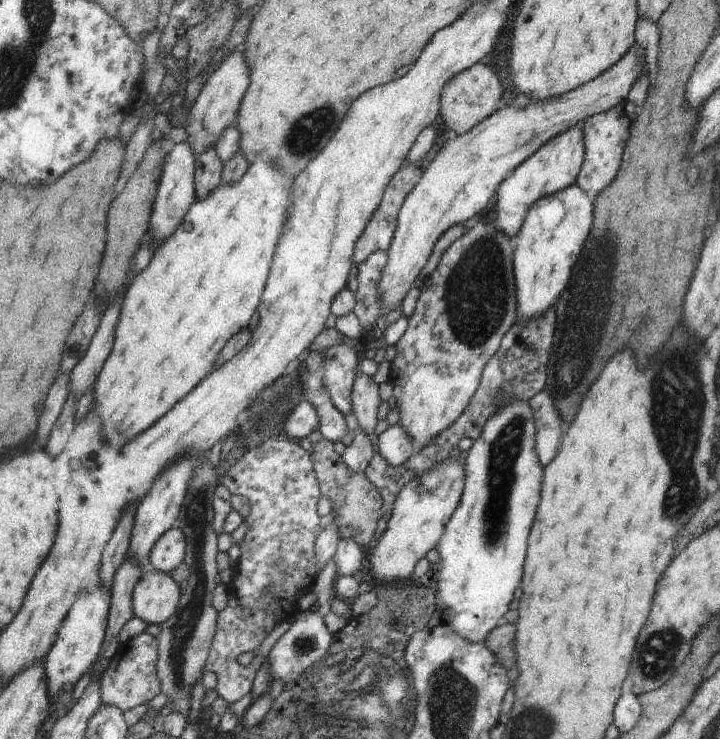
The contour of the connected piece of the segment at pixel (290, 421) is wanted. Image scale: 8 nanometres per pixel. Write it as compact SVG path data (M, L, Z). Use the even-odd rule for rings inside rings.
M302 400L292 409L284 424L284 436L295 442L300 438L307 438L312 432L319 429L317 408L308 401Z

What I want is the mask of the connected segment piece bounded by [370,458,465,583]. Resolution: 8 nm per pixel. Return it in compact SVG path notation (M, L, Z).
M448 458L411 480L398 493L390 520L370 558L375 582L406 582L411 578L418 560L424 558L432 548L437 548L446 524L460 504L465 483L463 468L456 460Z

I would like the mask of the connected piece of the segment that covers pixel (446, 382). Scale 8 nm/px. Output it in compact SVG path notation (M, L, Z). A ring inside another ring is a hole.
M478 220L474 226L469 226L464 236L455 240L446 252L439 258L436 270L428 276L426 280L419 283L421 296L417 301L414 313L408 318L408 327L400 340L395 344L396 356L391 362L389 372L389 380L393 386L393 396L396 400L396 407L399 410L399 423L402 428L409 434L414 442L414 446L424 448L428 446L444 429L449 426L464 412L464 409L471 401L472 395L479 387L484 367L488 361L494 356L501 345L502 337L513 327L517 320L516 308L516 287L513 275L513 252L515 251L514 240L509 239L504 233L494 228L491 222L483 222Z

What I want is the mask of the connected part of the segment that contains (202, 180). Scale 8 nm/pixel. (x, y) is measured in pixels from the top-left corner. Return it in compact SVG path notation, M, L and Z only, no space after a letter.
M215 146L204 151L196 159L194 175L196 201L204 200L222 184L223 165Z

